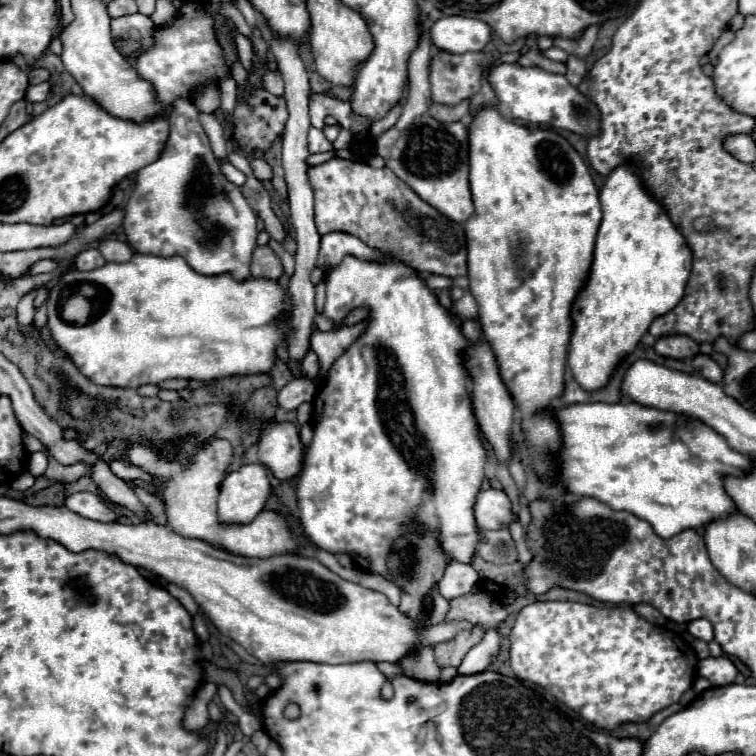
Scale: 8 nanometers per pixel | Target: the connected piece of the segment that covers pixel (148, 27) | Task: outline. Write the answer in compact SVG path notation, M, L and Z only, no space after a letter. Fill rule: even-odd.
M131 14L131 16L111 20L113 42L117 50L131 60L141 56L141 52L147 52L155 44L155 30L157 26L153 24L153 20L143 14ZM121 24L125 24L123 30L121 30Z

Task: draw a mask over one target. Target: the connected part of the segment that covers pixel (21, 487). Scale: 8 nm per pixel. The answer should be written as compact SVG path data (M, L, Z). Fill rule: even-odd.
M23 472L13 484L11 484L11 488L15 490L15 492L27 492L31 486L35 483L35 476L31 476L29 472Z

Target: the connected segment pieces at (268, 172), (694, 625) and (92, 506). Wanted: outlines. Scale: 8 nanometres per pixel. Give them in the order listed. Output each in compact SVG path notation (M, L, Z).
M253 158L253 160L251 160L251 168L253 168L253 172L255 172L255 176L257 176L259 180L271 180L271 178L273 178L271 166L269 166L265 160L261 160L261 158Z
M703 618L689 622L687 632L689 632L691 636L699 638L699 640L705 640L705 642L711 642L711 640L713 640L713 626L709 624L709 620L703 620Z
M87 492L71 494L71 496L67 496L65 506L83 518L91 518L91 520L99 520L99 522L117 520L115 512L109 510L107 504L103 502L103 498L99 498L97 494L87 494Z

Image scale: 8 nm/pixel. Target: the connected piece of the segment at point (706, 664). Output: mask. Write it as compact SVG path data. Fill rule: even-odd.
M707 658L699 660L697 676L705 676L713 686L725 686L735 680L737 668L729 658Z

